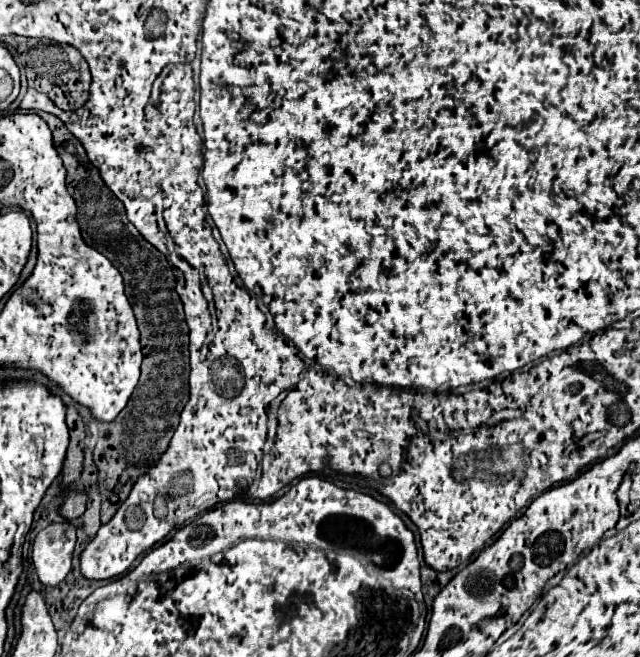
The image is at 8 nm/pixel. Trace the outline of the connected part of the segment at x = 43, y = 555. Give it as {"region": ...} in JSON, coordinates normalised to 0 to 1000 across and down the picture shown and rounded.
{"region":[[[108,795],[80,798],[52,825],[52,858],[70,892],[89,892],[111,868],[117,834],[117,801]]]}

